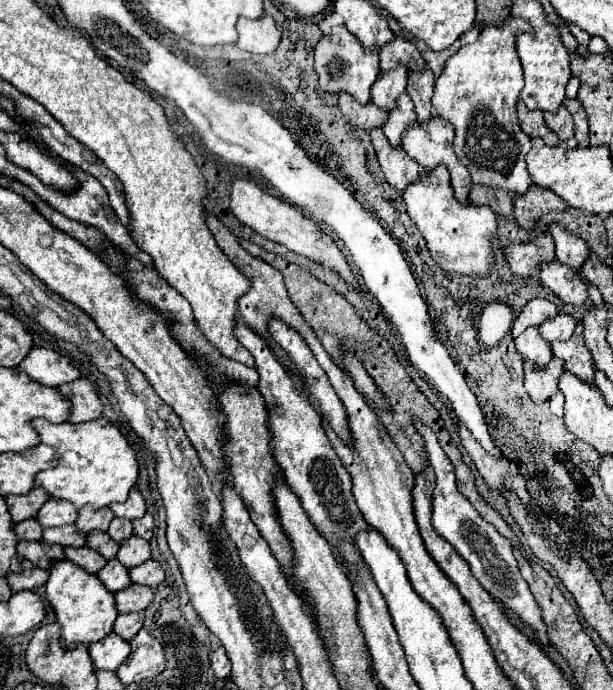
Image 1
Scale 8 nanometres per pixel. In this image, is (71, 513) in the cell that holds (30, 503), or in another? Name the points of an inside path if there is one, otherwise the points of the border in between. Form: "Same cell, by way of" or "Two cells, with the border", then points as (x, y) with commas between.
Two cells, with the border (36, 518), (37, 514), (39, 513), (39, 510), (41, 510), (41, 508), (43, 507), (43, 504), (46, 504), (47, 500), (51, 499), (52, 497)

